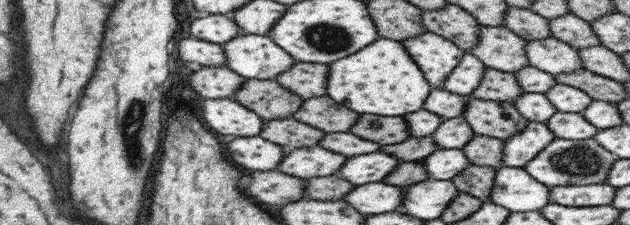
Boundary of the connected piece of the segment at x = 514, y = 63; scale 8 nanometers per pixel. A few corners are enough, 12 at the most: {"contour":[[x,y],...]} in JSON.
{"contour":[[479,25],[470,51],[486,68],[528,66],[525,39],[504,25]]}

